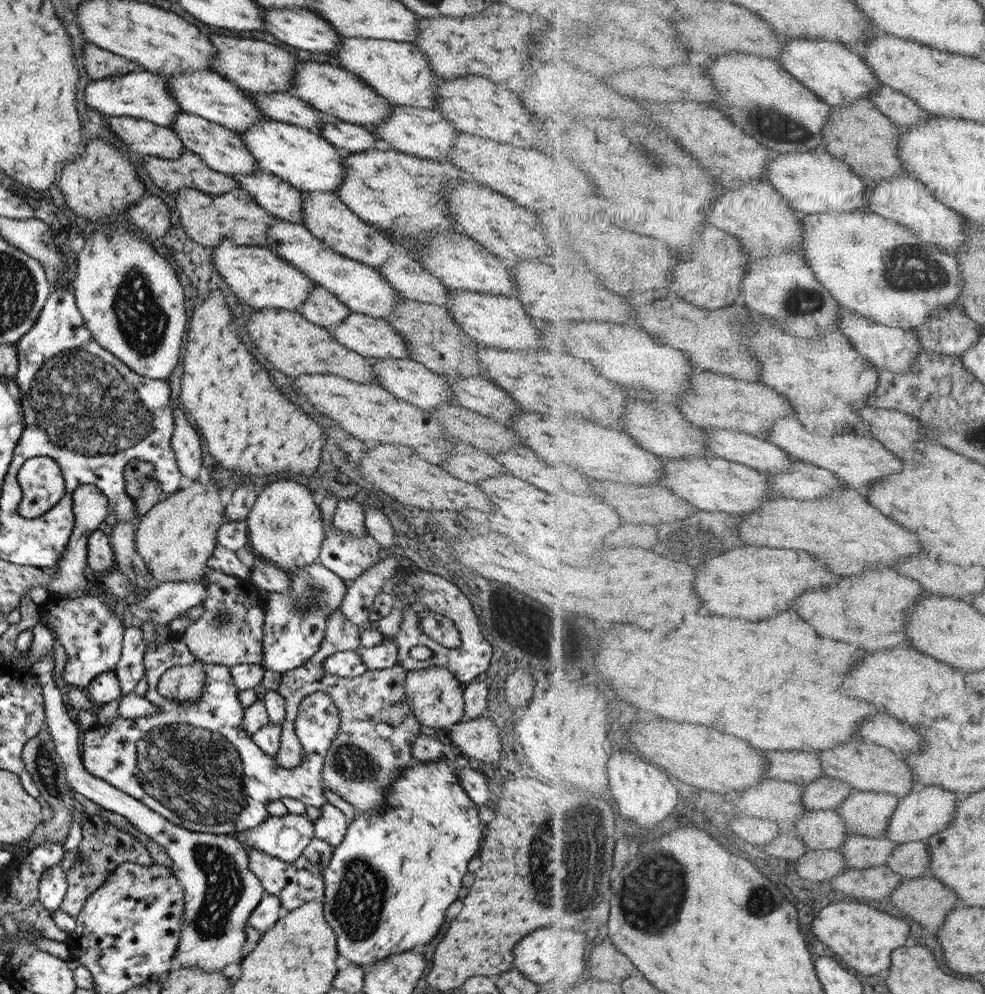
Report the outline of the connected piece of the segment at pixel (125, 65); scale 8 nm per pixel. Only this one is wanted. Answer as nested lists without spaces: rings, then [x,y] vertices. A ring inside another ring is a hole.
[[[85,42],[83,45],[83,68],[87,76],[93,80],[101,80],[108,76],[119,76],[135,72],[139,65],[132,60],[117,56],[108,50]]]

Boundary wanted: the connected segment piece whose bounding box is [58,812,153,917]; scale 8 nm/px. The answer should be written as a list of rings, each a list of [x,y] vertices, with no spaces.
[[[83,812],[80,818],[81,840],[76,850],[80,854],[81,862],[70,864],[66,869],[66,891],[58,906],[65,914],[74,917],[84,905],[86,898],[101,886],[107,875],[123,862],[133,862],[141,866],[153,864],[148,850],[130,834],[119,830],[109,821],[95,815]]]

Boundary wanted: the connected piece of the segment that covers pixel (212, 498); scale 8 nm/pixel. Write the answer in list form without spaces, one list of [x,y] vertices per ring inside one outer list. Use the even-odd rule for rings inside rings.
[[[213,477],[207,480],[207,484],[191,481],[189,487],[179,488],[161,498],[138,519],[134,534],[134,545],[144,562],[144,570],[161,583],[202,581],[223,518],[224,507],[219,501],[219,489]]]

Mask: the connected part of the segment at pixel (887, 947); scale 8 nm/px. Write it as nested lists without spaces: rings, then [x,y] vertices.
[[[864,901],[830,904],[812,922],[813,932],[833,952],[837,952],[851,966],[850,970],[865,977],[885,975],[892,967],[892,952],[905,946],[905,938],[911,934],[911,926],[903,917],[895,917],[868,906]]]

